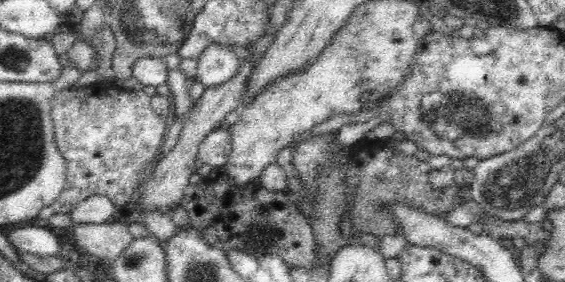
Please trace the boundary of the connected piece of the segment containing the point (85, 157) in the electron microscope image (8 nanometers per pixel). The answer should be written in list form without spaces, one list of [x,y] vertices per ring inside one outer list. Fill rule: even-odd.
[[[116,82],[58,91],[52,99],[56,145],[64,157],[66,182],[57,201],[39,210],[39,219],[48,221],[55,213],[68,213],[89,195],[106,195],[118,207],[132,201],[148,166],[161,151],[167,119],[156,114],[144,90],[129,91]]]

